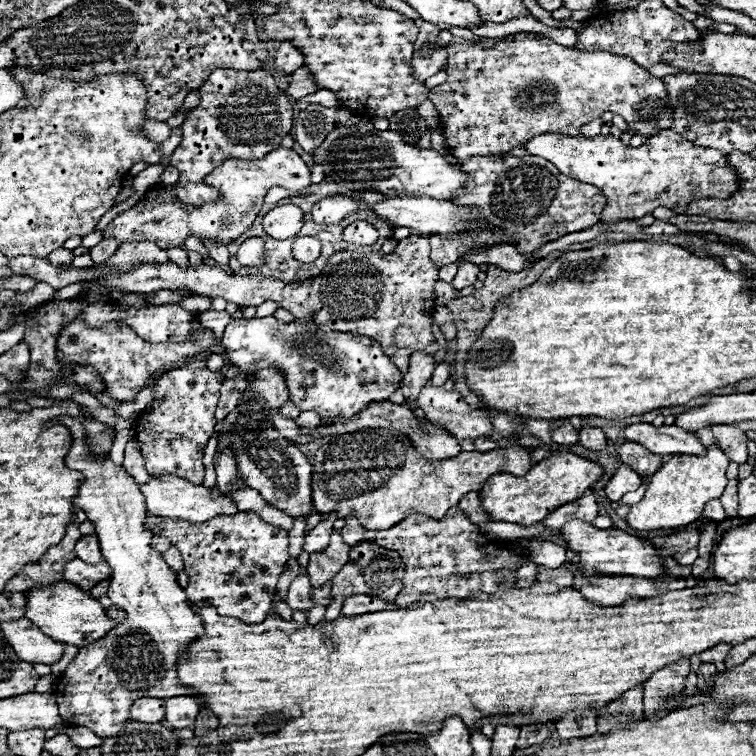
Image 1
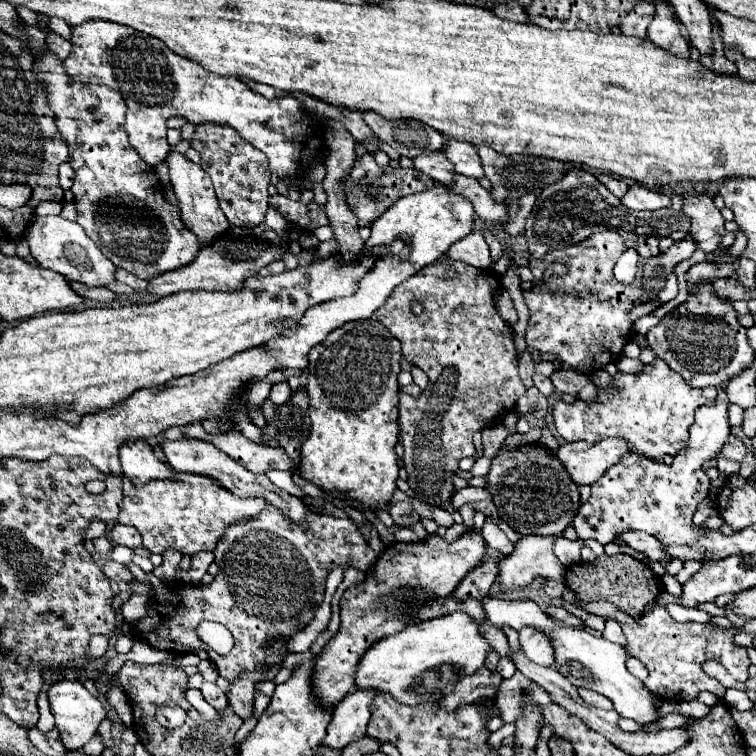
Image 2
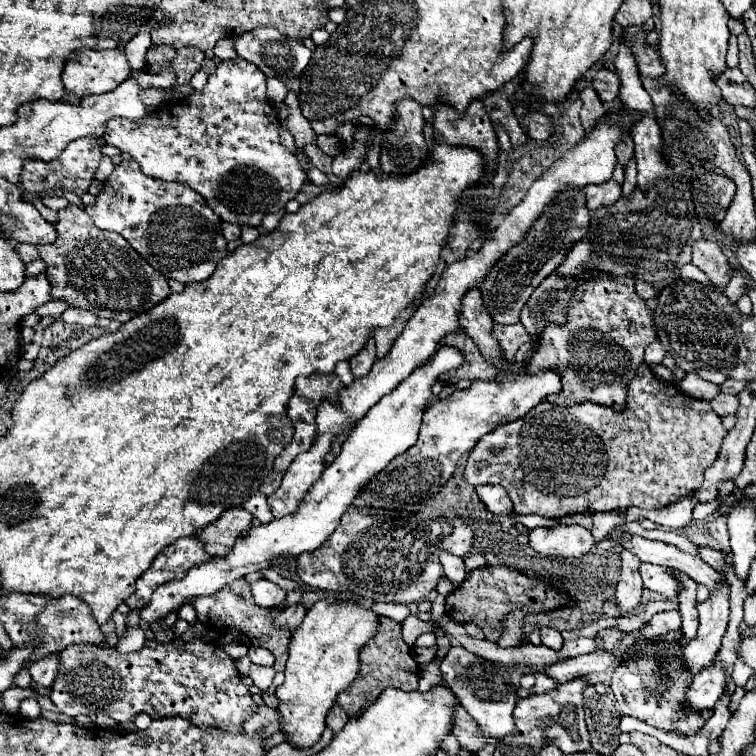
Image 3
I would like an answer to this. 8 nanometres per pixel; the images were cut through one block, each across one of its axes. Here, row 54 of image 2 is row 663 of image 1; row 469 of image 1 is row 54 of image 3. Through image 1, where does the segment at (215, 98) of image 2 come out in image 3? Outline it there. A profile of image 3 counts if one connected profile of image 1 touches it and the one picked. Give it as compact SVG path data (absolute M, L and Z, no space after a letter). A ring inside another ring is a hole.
M78 50L64 66L62 81L66 94L78 98L106 94L130 76L130 64L118 50Z

